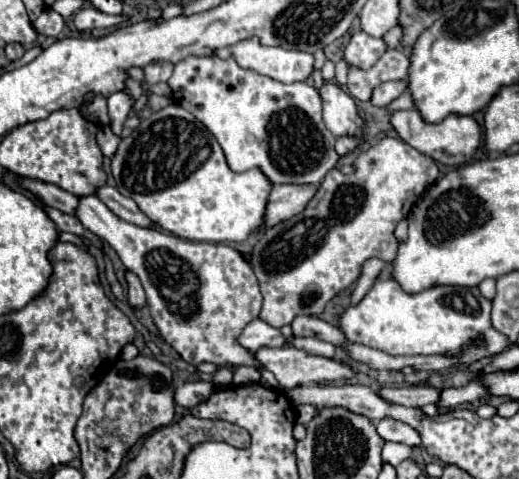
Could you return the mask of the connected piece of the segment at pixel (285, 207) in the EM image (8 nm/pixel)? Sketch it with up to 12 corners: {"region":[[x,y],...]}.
{"region":[[273,185],[259,231],[301,213],[317,187]]}

